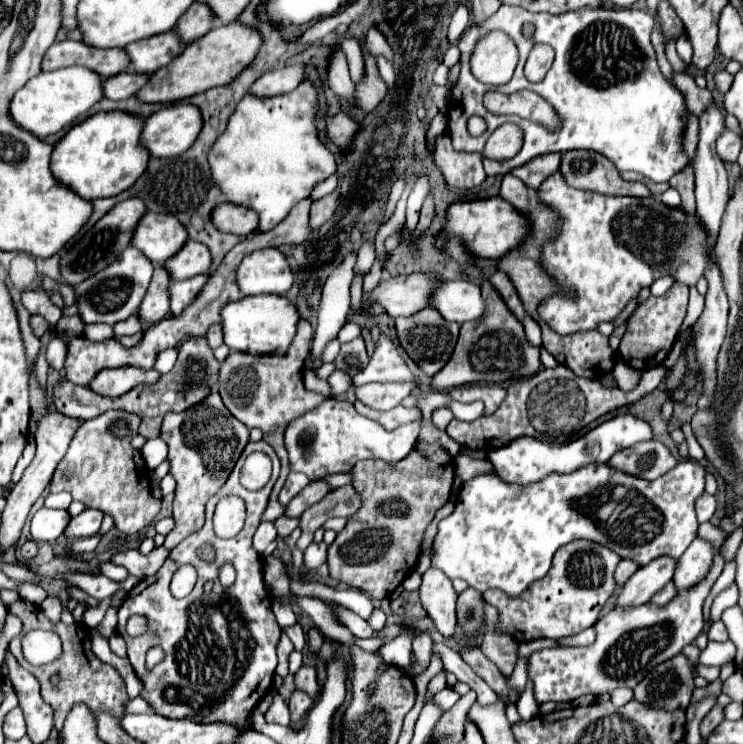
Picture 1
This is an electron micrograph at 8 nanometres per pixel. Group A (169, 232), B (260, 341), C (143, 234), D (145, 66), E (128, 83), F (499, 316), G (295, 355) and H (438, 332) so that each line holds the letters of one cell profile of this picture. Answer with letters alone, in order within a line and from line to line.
A C
B
D
E
F
G
H

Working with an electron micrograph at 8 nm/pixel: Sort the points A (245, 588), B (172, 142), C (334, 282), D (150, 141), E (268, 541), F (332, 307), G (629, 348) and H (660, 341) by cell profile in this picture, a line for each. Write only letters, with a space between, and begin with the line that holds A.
A
B D
C F
E
G H

